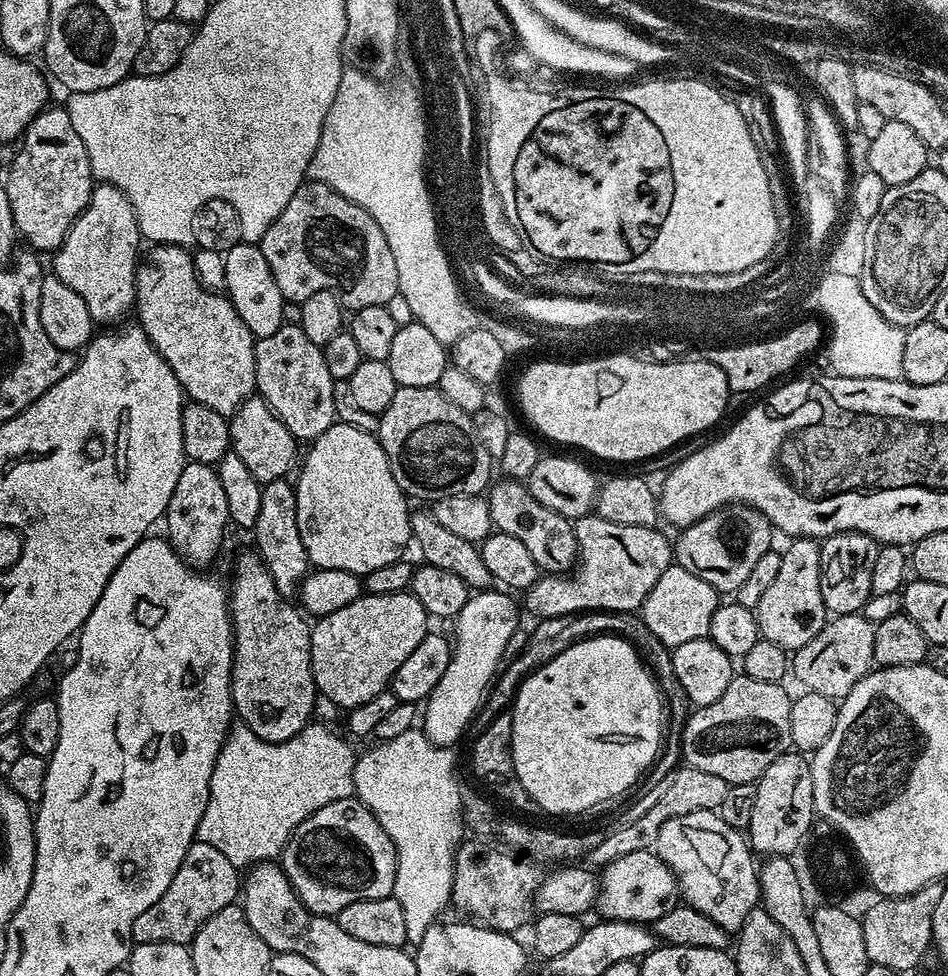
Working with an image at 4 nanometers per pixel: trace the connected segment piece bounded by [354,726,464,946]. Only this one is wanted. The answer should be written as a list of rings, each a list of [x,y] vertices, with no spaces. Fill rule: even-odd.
[[[419,727],[373,745],[369,752],[357,755],[354,796],[378,818],[382,830],[390,834],[390,842],[394,842],[396,873],[392,895],[406,917],[408,944],[415,946],[422,942],[430,926],[443,917],[440,915],[452,898],[455,854],[464,828],[460,817],[462,788],[452,788],[456,772],[448,776],[453,749],[435,745]]]

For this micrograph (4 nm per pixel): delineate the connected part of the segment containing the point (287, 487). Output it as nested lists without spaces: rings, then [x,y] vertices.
[[[276,479],[262,486],[260,512],[252,529],[256,542],[255,549],[274,578],[280,593],[290,596],[310,570],[308,555],[302,544],[301,531],[298,530],[297,496],[295,487],[284,479]]]

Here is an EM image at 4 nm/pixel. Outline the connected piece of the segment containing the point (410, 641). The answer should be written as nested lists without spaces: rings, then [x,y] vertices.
[[[405,590],[394,594],[369,596],[361,594],[350,606],[342,606],[342,610],[334,610],[334,614],[319,617],[312,624],[310,638],[310,658],[312,673],[316,683],[316,691],[332,704],[337,704],[343,710],[351,710],[362,706],[362,702],[370,702],[377,694],[389,691],[392,676],[414,654],[414,649],[422,638],[430,631],[428,611],[412,596],[411,591]]]

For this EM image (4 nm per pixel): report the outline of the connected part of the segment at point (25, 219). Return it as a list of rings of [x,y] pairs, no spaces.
[[[45,107],[28,124],[19,141],[20,149],[16,152],[16,157],[12,160],[12,169],[8,172],[6,183],[8,186],[8,197],[10,198],[10,210],[16,223],[16,231],[37,253],[55,253],[60,247],[60,243],[66,238],[70,226],[82,214],[82,210],[90,202],[92,189],[94,187],[94,177],[90,158],[86,154],[86,146],[82,146],[82,138],[78,138],[78,133],[74,131],[74,126],[70,122],[70,114],[67,107],[52,108]]]

